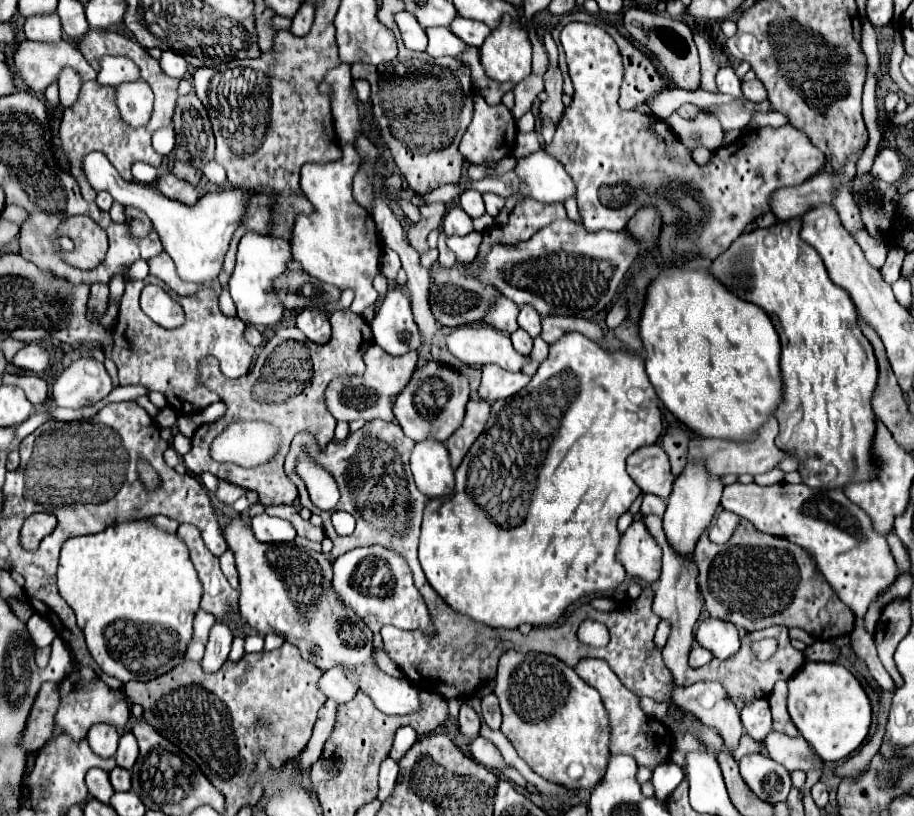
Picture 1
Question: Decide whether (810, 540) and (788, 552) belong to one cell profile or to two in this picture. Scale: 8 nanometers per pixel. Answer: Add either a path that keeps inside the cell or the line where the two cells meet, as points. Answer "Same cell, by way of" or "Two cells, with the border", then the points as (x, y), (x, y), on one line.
Two cells, with the border (741, 518), (750, 521), (762, 533), (783, 537), (806, 550), (814, 558), (818, 569), (831, 585), (831, 588), (851, 609)

